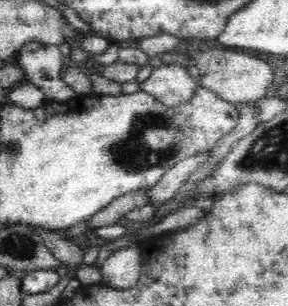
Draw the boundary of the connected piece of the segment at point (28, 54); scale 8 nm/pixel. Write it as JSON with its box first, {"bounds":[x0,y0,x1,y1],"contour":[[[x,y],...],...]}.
{"bounds":[17,41,78,103],"contour":[[[31,41],[19,50],[17,59],[26,71],[28,83],[38,85],[51,101],[66,103],[78,96],[61,78],[63,57],[59,46]]]}

